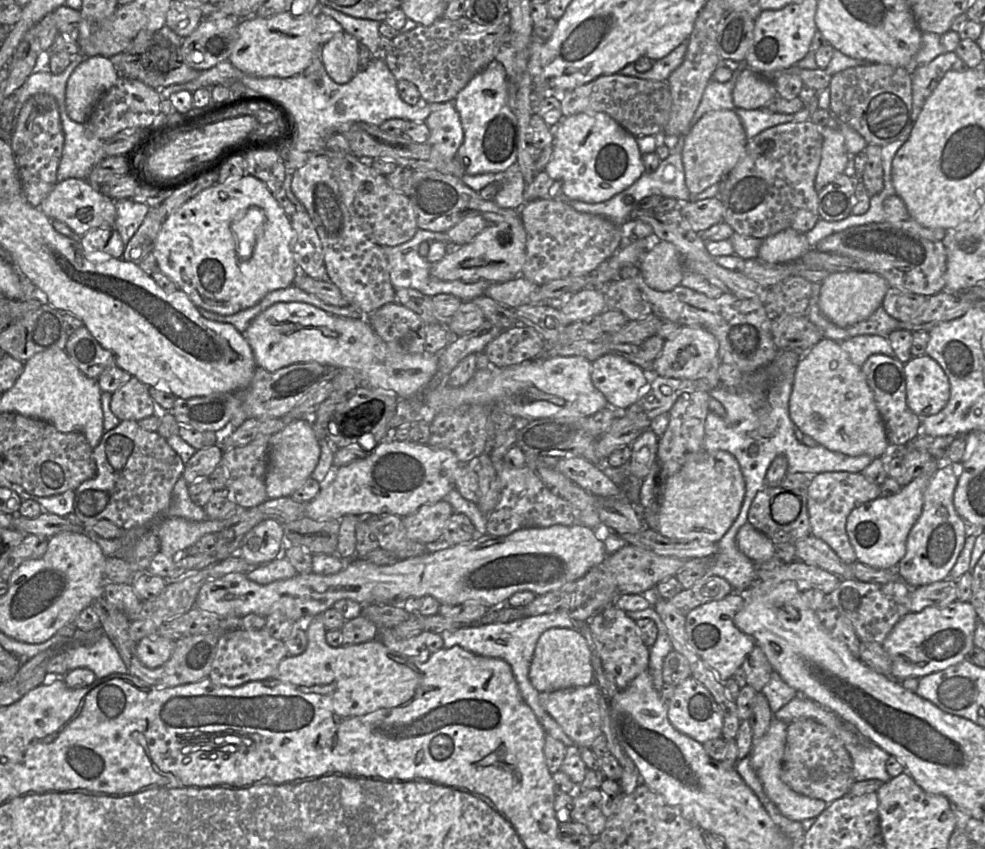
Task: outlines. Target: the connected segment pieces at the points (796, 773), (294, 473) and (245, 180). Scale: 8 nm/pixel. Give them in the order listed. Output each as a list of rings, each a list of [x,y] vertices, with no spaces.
[[[811,718],[788,724],[780,777],[796,793],[827,804],[847,795],[855,783],[853,762],[844,744],[826,726]]]
[[[297,419],[269,438],[265,489],[269,499],[291,497],[312,474],[320,458],[321,447],[311,422]]]
[[[245,174],[237,180],[227,180],[224,183],[216,183],[203,190],[171,213],[162,223],[153,249],[153,254],[160,270],[168,278],[174,281],[177,284],[178,289],[185,292],[198,308],[203,308],[219,315],[233,315],[256,305],[268,293],[290,287],[294,284],[297,268],[294,257],[294,240],[295,231],[291,225],[290,218],[278,204],[274,194],[262,181],[250,174]]]

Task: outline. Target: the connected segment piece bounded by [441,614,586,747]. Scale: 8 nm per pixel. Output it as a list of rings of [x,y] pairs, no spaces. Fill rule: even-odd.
[[[541,614],[537,616],[524,617],[509,623],[482,621],[473,625],[464,625],[455,630],[445,630],[441,633],[441,636],[444,642],[443,648],[449,649],[457,645],[480,656],[499,658],[506,661],[511,666],[513,675],[524,701],[536,715],[546,735],[550,735],[560,740],[569,747],[576,745],[565,734],[560,725],[541,706],[539,702],[540,692],[534,688],[529,679],[529,669],[537,641],[543,632],[550,628],[569,628],[579,631],[582,624],[585,623],[586,622],[575,622],[573,619],[564,614]]]

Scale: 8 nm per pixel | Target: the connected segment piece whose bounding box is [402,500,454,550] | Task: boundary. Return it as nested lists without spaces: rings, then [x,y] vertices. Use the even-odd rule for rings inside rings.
[[[445,500],[422,505],[415,513],[402,518],[408,538],[423,543],[432,550],[441,540],[443,530],[454,513]]]

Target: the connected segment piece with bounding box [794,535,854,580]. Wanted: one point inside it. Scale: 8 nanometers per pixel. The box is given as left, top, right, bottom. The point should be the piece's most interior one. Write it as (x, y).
(813, 551)

